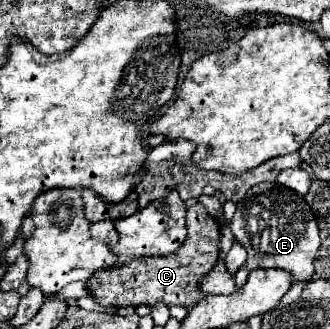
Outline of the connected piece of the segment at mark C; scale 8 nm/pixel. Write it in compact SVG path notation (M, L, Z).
M193 204L187 210L187 238L181 248L169 256L153 256L153 258L135 258L127 266L109 268L93 274L89 278L87 288L93 298L103 306L185 306L191 308L207 294L201 290L201 280L213 270L219 260L219 232L221 222L213 218L201 204Z

